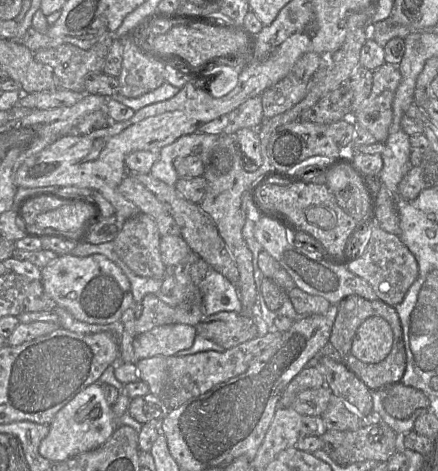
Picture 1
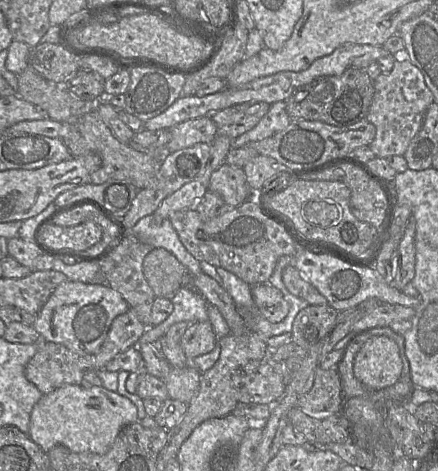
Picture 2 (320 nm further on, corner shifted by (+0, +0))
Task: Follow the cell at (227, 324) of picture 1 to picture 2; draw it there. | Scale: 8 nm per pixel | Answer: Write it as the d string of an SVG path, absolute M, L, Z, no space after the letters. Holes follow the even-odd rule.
M210 321L190 324L182 335L180 345L188 359L211 352L218 343Z

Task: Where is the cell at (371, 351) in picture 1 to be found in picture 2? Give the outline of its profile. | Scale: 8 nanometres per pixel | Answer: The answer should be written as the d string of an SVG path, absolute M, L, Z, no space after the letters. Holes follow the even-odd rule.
M385 335L369 338L361 346L353 362L354 376L370 391L392 386L399 379L401 371L399 347Z

